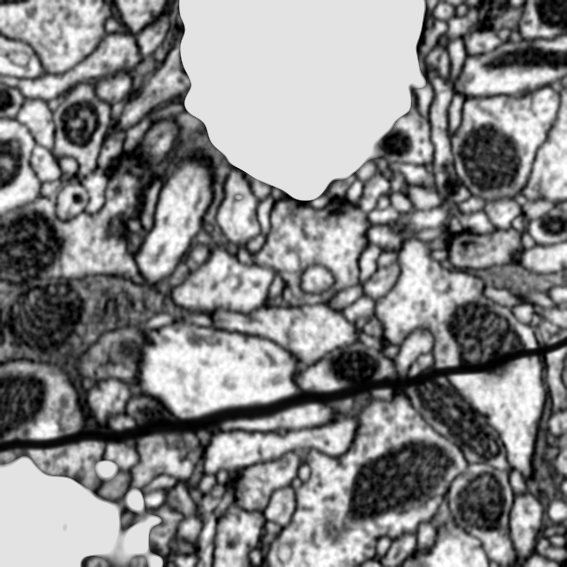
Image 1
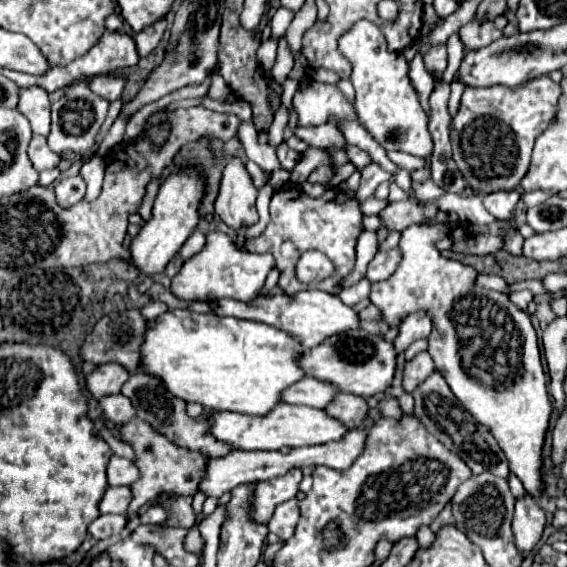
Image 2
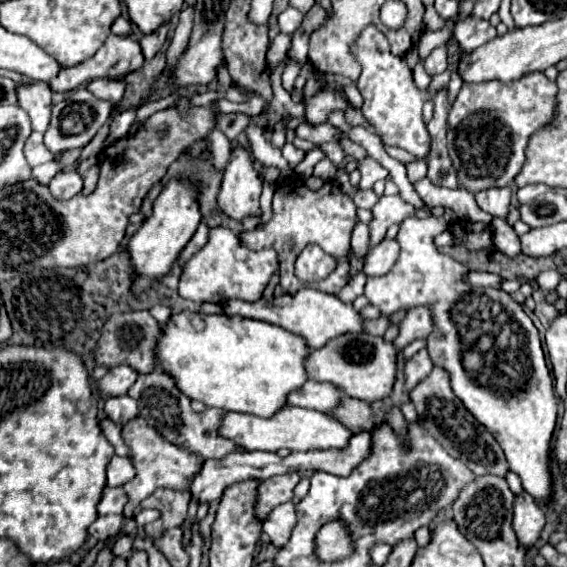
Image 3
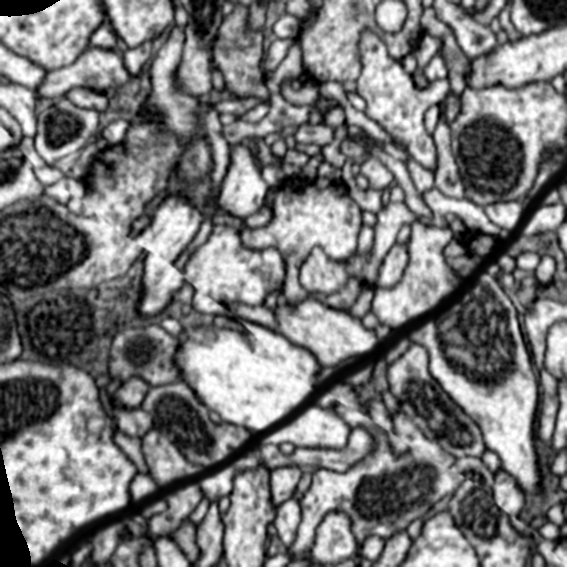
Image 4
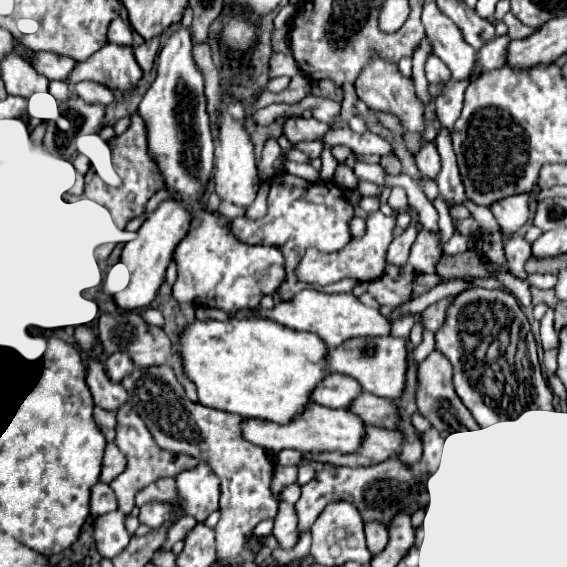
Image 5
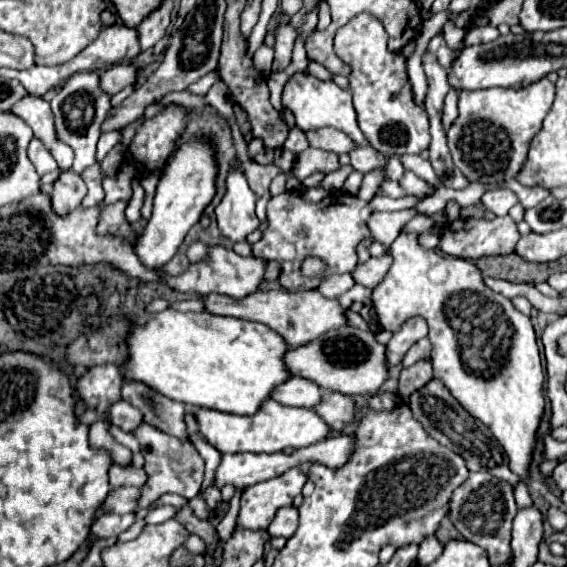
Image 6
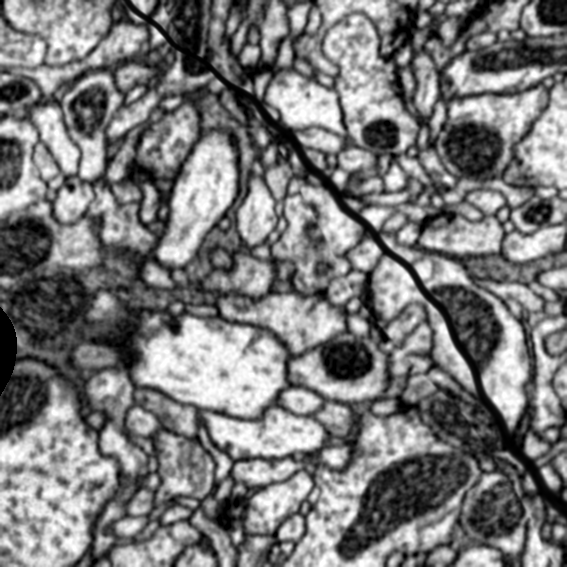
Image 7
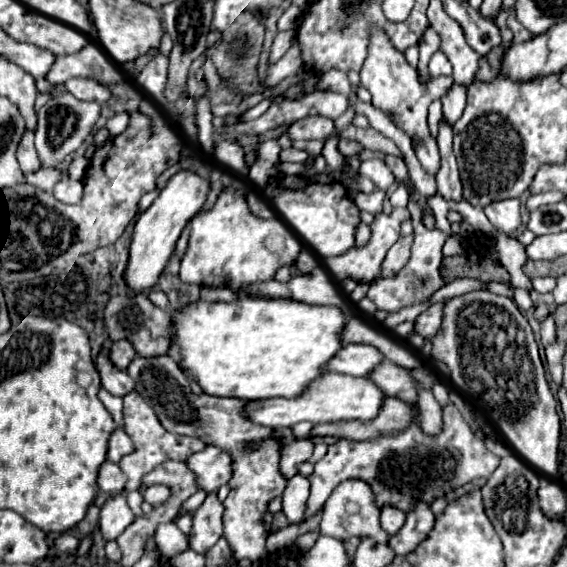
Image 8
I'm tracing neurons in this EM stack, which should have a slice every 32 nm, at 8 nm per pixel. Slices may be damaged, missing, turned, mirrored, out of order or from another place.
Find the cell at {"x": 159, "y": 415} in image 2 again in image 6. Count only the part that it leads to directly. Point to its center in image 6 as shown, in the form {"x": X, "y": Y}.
{"x": 167, "y": 415}

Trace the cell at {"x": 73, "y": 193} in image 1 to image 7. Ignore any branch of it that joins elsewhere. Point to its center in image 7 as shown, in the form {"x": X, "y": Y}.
{"x": 70, "y": 205}

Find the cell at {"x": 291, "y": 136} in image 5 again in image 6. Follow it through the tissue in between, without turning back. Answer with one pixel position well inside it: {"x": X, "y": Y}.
{"x": 328, "y": 139}

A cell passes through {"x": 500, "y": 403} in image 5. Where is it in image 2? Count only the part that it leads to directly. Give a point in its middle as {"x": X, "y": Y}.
{"x": 488, "y": 350}

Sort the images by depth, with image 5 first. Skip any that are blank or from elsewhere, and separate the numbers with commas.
5, 8, 4, 3, 2, 1, 6, 7

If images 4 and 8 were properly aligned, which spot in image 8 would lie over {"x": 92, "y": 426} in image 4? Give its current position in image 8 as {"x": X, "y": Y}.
{"x": 81, "y": 380}

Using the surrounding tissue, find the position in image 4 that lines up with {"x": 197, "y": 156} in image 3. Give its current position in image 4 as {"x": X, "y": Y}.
{"x": 196, "y": 164}

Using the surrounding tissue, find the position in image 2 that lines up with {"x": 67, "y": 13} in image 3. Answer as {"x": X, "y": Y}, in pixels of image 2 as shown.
{"x": 61, "y": 11}

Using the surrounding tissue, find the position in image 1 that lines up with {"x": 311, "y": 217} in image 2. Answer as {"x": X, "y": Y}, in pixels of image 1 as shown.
{"x": 314, "y": 227}

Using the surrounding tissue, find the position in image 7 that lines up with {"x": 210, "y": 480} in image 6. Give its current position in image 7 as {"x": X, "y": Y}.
{"x": 221, "y": 482}

